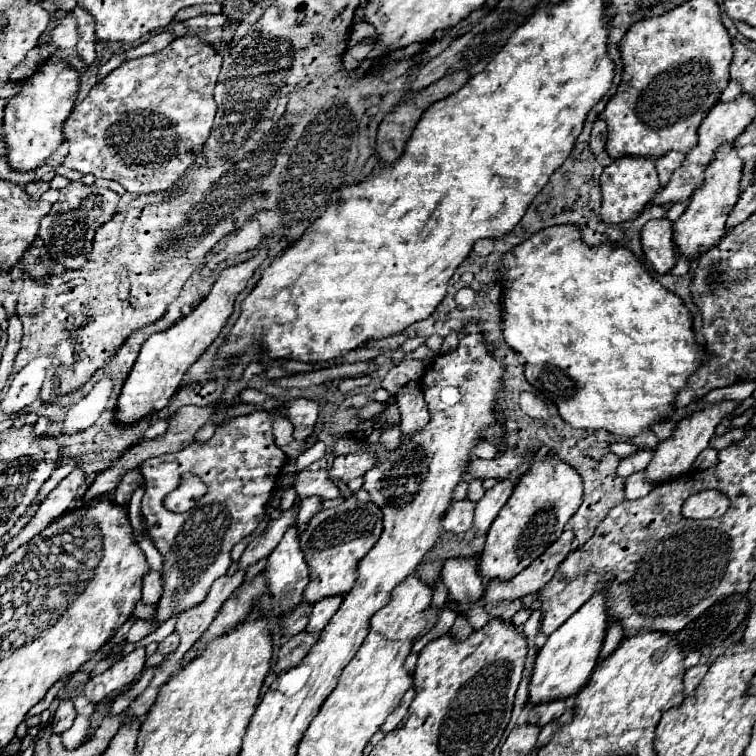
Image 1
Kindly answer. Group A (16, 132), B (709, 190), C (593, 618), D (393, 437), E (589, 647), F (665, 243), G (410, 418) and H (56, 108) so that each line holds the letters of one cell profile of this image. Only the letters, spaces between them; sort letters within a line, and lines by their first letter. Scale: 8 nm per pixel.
A H
B
C E
D
F
G

